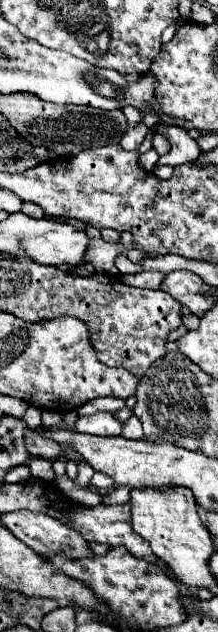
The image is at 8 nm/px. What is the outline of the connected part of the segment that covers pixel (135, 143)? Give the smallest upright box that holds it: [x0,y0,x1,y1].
[120,123,148,151]

